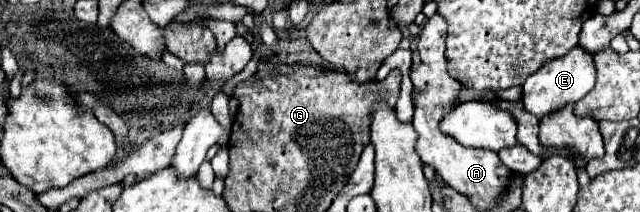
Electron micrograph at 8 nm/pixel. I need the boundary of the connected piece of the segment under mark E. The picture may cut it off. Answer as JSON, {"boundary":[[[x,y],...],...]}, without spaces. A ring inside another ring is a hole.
{"boundary":[[[578,45],[578,47],[572,47],[572,51],[568,51],[566,55],[552,59],[550,63],[544,63],[534,75],[530,75],[526,79],[526,83],[522,85],[522,89],[524,89],[522,103],[524,103],[526,111],[530,111],[538,119],[542,119],[550,111],[556,111],[556,109],[568,105],[568,103],[576,103],[590,89],[594,89],[594,85],[596,85],[594,57],[592,57],[590,51],[584,51]]]}

